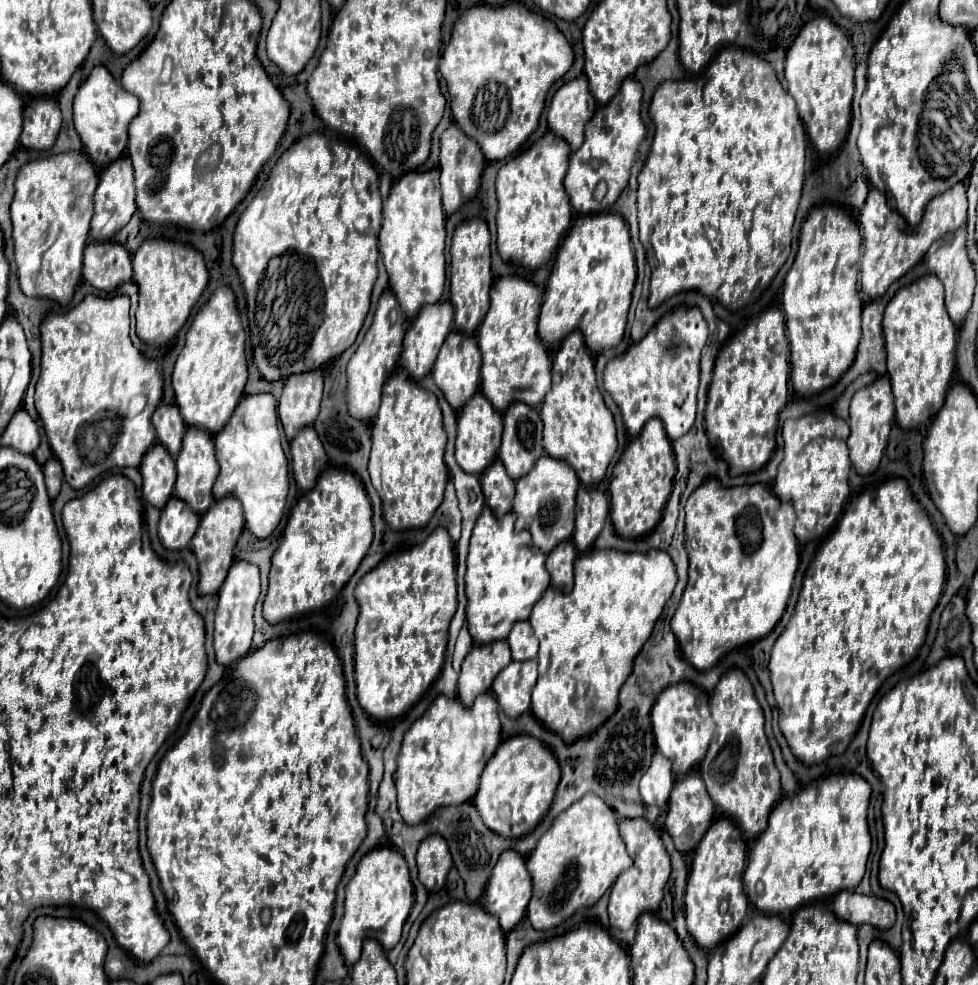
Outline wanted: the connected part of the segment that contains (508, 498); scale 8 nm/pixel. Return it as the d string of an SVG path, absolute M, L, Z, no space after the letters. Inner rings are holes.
M496 459L480 477L482 491L486 497L486 505L498 515L498 519L512 511L512 499L514 499L514 479L506 475L506 469L502 467L502 461Z

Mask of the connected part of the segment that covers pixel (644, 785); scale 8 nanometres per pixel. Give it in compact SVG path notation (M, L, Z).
M654 753L652 765L642 775L640 781L640 795L644 803L664 809L672 787L674 787L674 775L670 773L670 761L662 757L662 753Z

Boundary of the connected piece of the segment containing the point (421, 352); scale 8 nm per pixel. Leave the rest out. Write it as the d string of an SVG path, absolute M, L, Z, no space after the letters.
M434 303L422 307L418 317L410 323L404 337L402 365L414 383L430 373L444 339L452 329L452 319L454 307L450 303Z

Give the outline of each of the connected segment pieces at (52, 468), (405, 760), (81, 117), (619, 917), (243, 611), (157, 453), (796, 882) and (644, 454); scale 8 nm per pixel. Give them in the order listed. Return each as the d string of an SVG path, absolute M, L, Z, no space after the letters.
M56 457L48 459L46 465L42 467L44 471L44 477L46 477L46 487L48 487L48 495L50 499L56 499L58 491L60 491L60 485L62 485L62 479L64 479L64 473L62 473L62 465L58 463Z
M492 693L480 695L474 705L468 709L458 699L450 699L446 695L440 695L428 711L414 721L414 725L408 729L402 741L402 749L398 755L398 769L394 779L398 789L398 809L406 823L418 825L428 819L430 813L434 813L438 807L446 805L458 805L466 803L476 795L480 775L488 763L488 759L496 753L500 745L500 719L498 719L498 701Z
M106 67L92 69L90 77L74 97L74 127L82 141L84 153L98 169L104 169L108 163L124 155L128 143L128 125L138 115L138 111L140 101L128 93Z
M646 819L620 821L620 835L628 847L630 857L634 859L634 865L630 869L626 869L624 873L620 873L620 877L612 885L608 913L610 913L612 927L628 931L630 927L636 925L636 921L642 913L658 911L658 907L662 903L662 895L664 895L664 885L670 877L670 855L666 853L658 831Z
M234 561L218 593L218 609L216 609L216 619L214 619L214 655L216 655L218 665L232 667L238 659L248 655L250 645L252 645L252 635L254 635L252 613L254 613L258 595L260 595L258 567L246 561Z
M154 445L142 459L142 497L148 505L162 509L166 499L170 499L174 483L176 483L176 467L174 457L162 445Z
M830 775L800 789L796 795L782 797L770 813L768 829L758 835L748 853L744 871L746 895L758 911L782 915L796 911L806 903L820 901L838 891L852 891L864 877L866 861L870 855L870 831L866 811L870 801L870 785L860 775Z
M650 419L642 433L630 441L622 459L614 467L610 481L610 517L614 529L624 539L636 539L650 533L662 519L664 505L672 493L672 483L676 475L676 461L672 455L672 443L662 427L660 419Z

